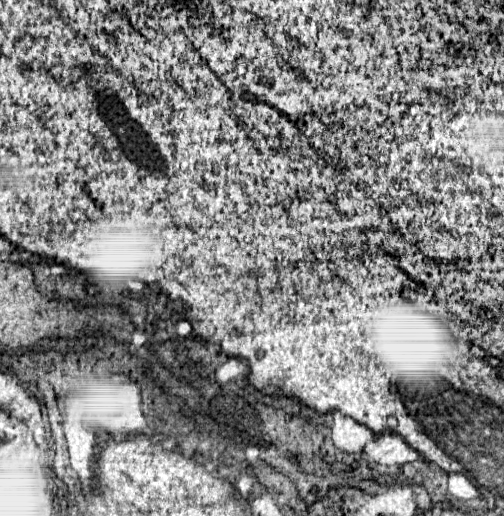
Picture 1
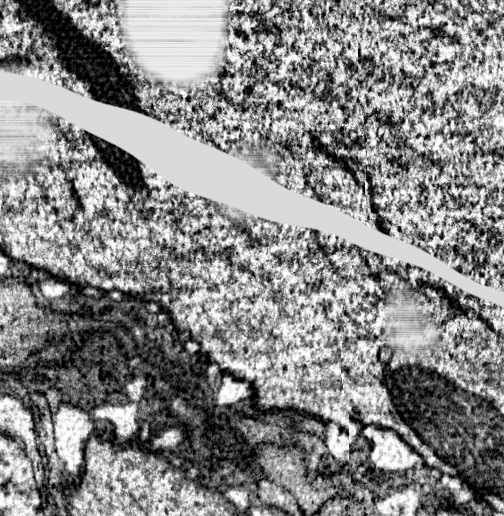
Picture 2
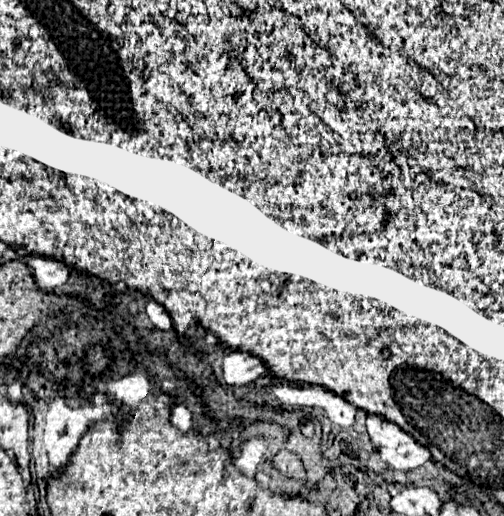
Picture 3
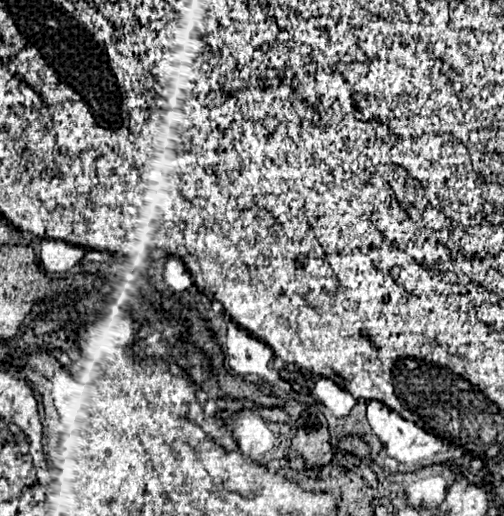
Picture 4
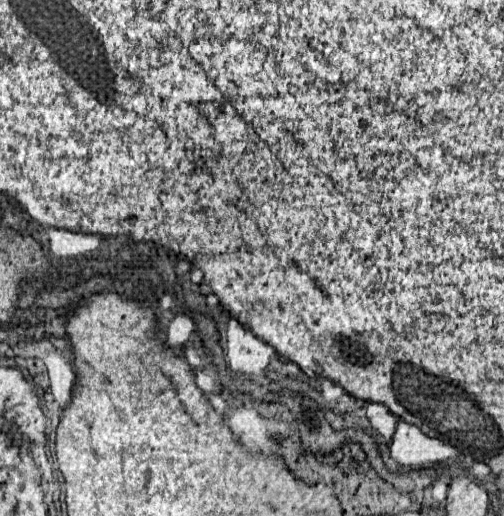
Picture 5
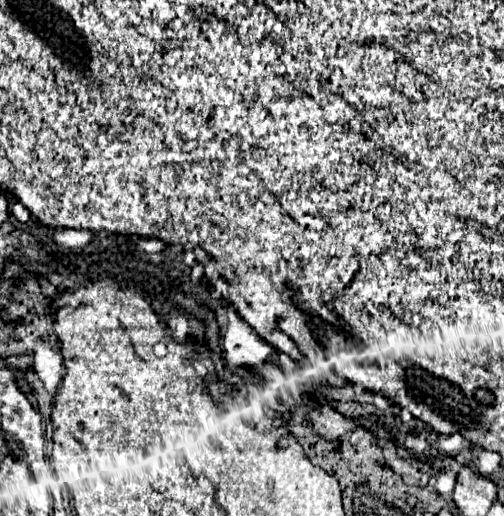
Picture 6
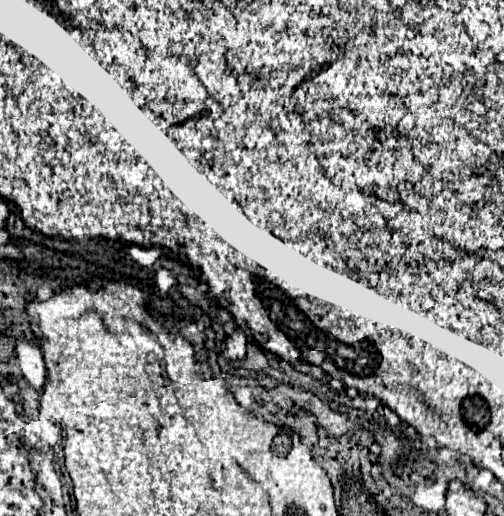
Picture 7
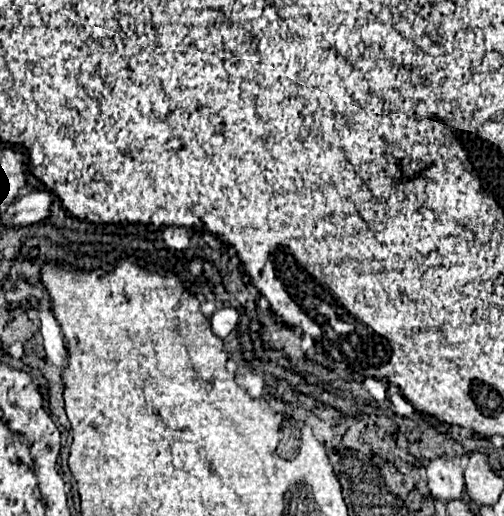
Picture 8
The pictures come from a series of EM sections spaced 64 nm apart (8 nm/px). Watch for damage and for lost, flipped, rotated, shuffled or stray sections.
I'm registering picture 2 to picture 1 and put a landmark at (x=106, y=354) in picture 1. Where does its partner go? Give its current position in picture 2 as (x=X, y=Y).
(x=101, y=378)

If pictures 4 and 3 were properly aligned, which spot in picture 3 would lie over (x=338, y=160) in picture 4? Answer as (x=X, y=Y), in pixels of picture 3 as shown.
(x=347, y=141)

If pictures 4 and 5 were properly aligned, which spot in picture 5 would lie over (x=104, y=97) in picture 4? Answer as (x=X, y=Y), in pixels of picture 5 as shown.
(x=105, y=91)

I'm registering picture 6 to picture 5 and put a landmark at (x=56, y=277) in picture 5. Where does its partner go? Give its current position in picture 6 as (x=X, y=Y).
(x=50, y=279)

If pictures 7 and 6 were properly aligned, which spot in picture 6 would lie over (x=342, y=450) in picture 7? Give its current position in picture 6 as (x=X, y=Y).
(x=346, y=441)

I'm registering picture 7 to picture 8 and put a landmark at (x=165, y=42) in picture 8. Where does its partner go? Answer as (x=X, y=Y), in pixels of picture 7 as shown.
(x=176, y=38)

